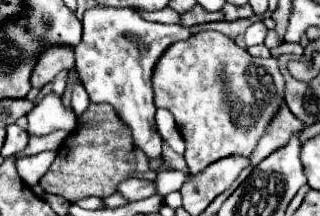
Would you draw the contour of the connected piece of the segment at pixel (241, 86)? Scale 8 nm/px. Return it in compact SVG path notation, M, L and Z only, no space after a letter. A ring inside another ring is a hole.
M199 32L189 40L175 42L175 46L163 54L159 66L155 66L153 78L155 106L167 108L173 114L175 124L187 144L185 160L191 174L197 174L209 164L227 156L249 156L259 142L259 134L263 134L267 122L271 122L275 110L279 110L279 104L283 102L283 88L285 80L275 58L253 58L247 50L239 48L231 38L219 32Z

